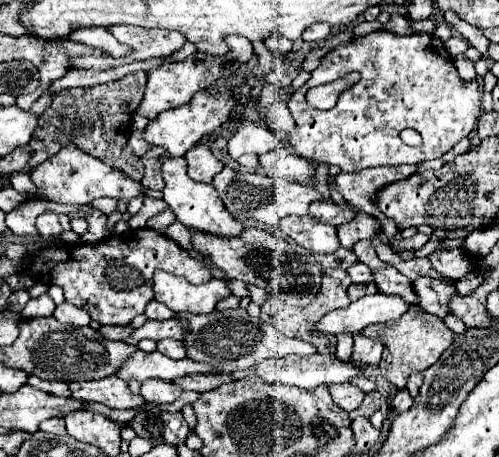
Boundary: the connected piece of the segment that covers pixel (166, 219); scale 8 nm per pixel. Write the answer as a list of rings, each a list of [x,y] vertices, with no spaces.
[[[168,208],[168,210],[164,210],[164,212],[156,214],[156,216],[152,216],[152,218],[148,220],[148,226],[150,226],[152,230],[164,234],[164,230],[166,230],[170,224],[174,224],[174,222],[176,222],[176,216],[174,216],[174,212]]]

